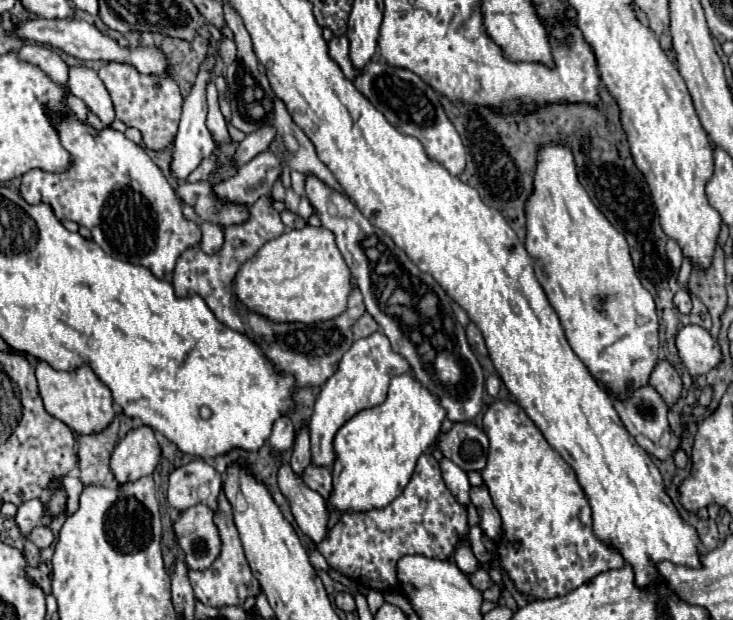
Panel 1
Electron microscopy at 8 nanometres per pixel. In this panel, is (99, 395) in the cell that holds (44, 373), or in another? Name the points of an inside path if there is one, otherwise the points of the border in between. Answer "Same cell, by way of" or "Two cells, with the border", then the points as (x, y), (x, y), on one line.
Same cell, by way of (99, 389)

